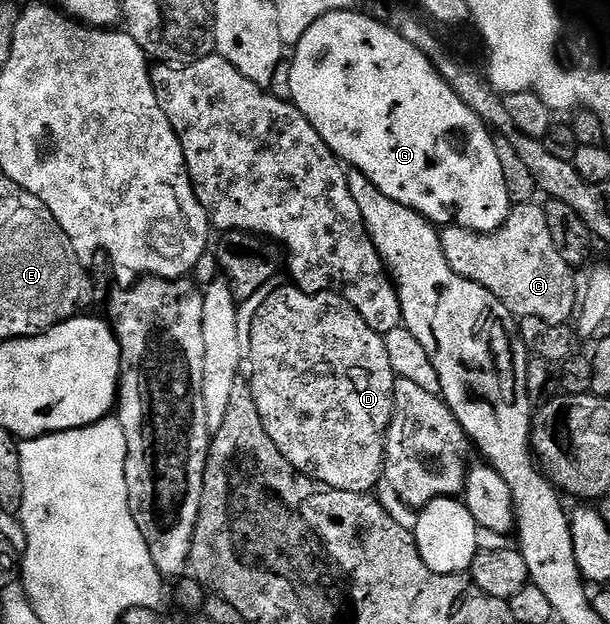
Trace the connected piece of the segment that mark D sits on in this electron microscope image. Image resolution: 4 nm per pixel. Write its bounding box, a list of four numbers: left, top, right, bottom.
[248,286,396,493]

